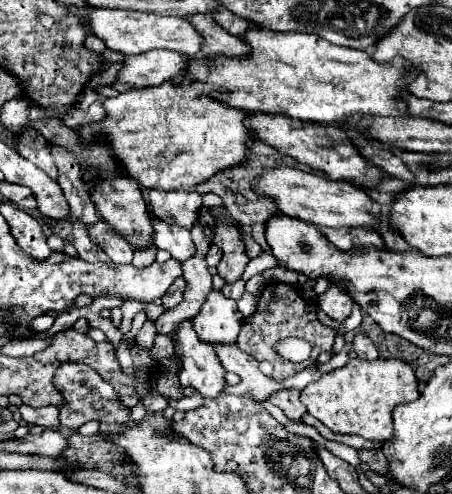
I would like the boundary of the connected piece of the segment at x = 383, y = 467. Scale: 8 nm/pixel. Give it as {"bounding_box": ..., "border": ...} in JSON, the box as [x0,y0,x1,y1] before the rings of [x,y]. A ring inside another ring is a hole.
{"bounding_box":[358,449,388,475],"border":[[[360,449],[358,455],[360,455],[360,461],[366,463],[374,473],[388,475],[388,459],[386,459],[386,455],[380,449],[374,449],[374,451]]]}

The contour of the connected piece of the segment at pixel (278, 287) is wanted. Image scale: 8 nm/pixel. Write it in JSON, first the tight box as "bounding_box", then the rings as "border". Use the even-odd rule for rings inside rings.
{"bounding_box":[238,283,336,379],"border":[[[268,283],[264,287],[264,291],[260,293],[260,297],[258,297],[256,313],[250,315],[248,319],[244,319],[244,325],[242,325],[242,331],[240,331],[240,337],[238,337],[238,347],[244,353],[252,355],[256,361],[270,361],[276,367],[276,373],[274,373],[276,379],[284,379],[284,377],[296,375],[302,369],[314,365],[322,351],[332,351],[332,345],[334,345],[336,331],[324,327],[318,321],[316,309],[318,309],[318,305],[312,303],[312,301],[306,301],[302,291],[296,285],[292,285],[292,283]],[[286,337],[302,337],[302,339],[310,341],[314,345],[312,357],[308,361],[304,361],[304,363],[292,365],[292,363],[284,361],[280,355],[276,355],[274,353],[274,345],[280,339],[286,339]]]}

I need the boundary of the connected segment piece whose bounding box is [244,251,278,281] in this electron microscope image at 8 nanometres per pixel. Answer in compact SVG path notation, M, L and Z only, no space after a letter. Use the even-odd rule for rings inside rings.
M266 251L260 253L258 257L254 257L254 259L248 261L246 271L244 271L244 281L248 281L248 279L254 277L256 273L262 273L262 271L274 267L274 265L278 265L278 261L276 261L276 257L274 257L272 253L266 253Z

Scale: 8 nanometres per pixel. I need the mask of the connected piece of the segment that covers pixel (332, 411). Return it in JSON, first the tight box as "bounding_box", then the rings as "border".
{"bounding_box":[302,359,420,441],"border":[[[350,359],[342,369],[326,373],[320,381],[302,389],[302,403],[308,413],[340,435],[360,435],[370,441],[392,439],[392,411],[400,403],[420,397],[412,367],[400,359]]]}

